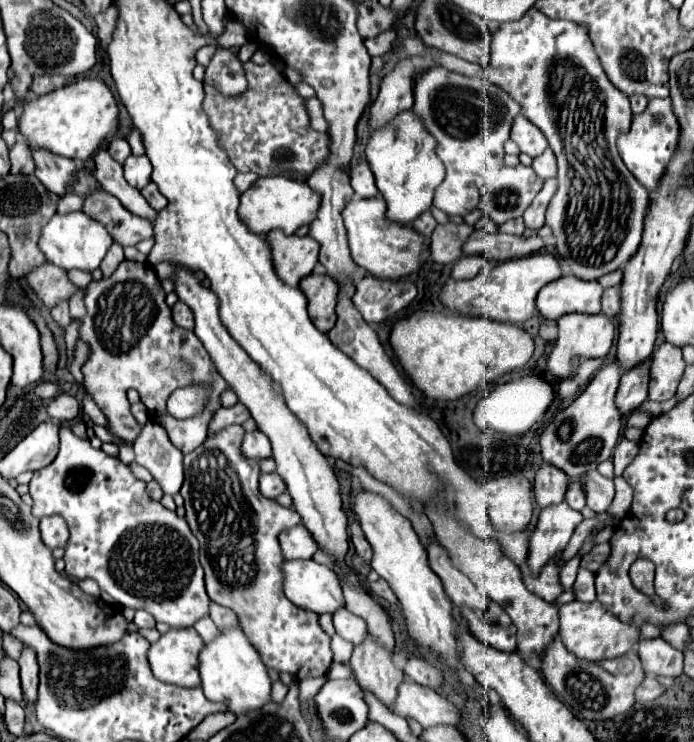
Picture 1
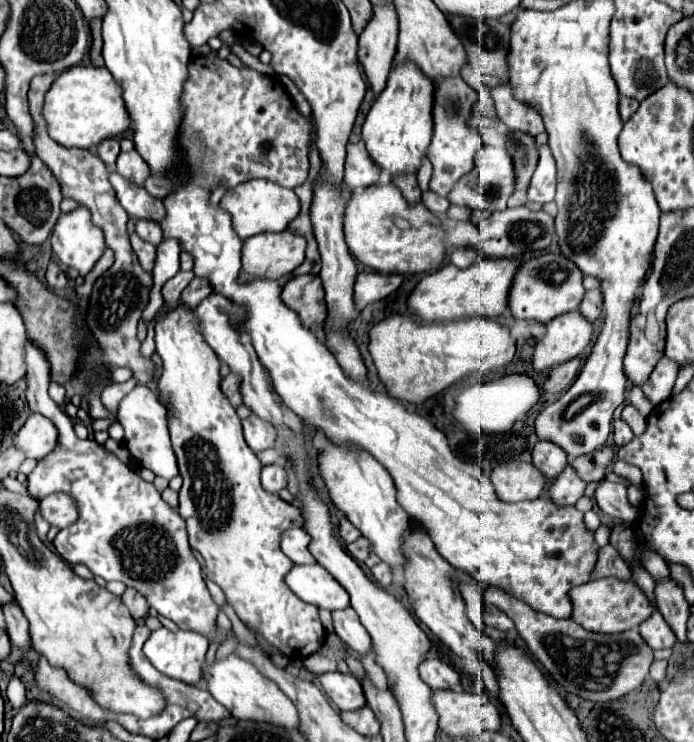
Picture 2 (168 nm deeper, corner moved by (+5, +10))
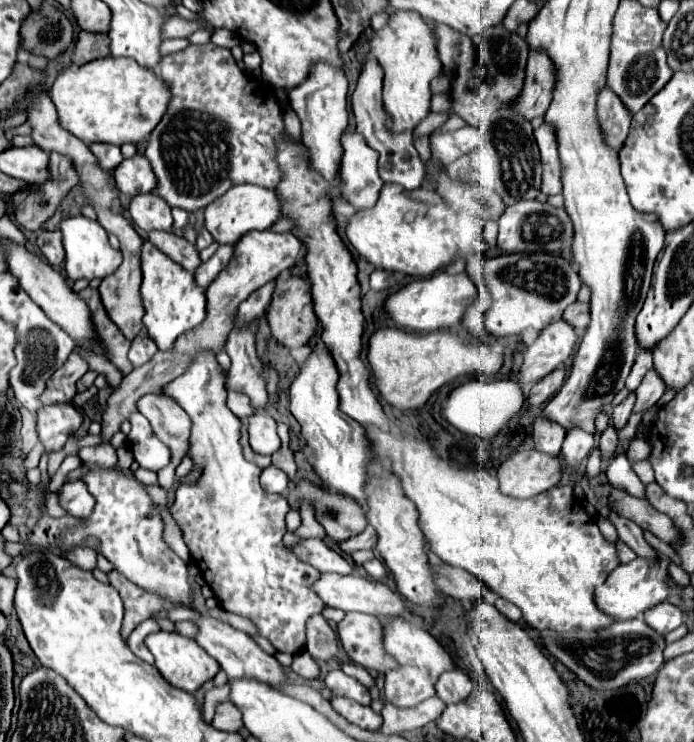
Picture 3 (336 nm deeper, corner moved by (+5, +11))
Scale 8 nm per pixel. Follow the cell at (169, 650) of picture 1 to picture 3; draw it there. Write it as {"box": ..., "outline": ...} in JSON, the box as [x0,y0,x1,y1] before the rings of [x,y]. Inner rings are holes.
{"box":[146,631,220,693],"outline":[[[160,631],[160,633],[154,633],[154,635],[148,635],[146,639],[146,645],[150,649],[150,653],[154,655],[154,665],[156,669],[166,677],[166,681],[170,681],[170,685],[174,685],[176,689],[184,689],[188,693],[196,693],[206,681],[212,681],[214,675],[220,671],[220,665],[194,641],[194,639],[188,639],[184,635],[178,635],[178,633],[166,633],[166,631]]]}

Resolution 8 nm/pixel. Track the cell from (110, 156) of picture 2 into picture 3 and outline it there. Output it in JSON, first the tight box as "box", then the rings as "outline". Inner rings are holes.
{"box":[88,143,124,171],"outline":[[[94,143],[94,145],[88,145],[88,149],[94,153],[96,161],[98,161],[98,163],[102,165],[102,169],[106,169],[106,171],[116,169],[116,167],[120,165],[120,161],[124,159],[118,145],[110,145],[110,143]]]}

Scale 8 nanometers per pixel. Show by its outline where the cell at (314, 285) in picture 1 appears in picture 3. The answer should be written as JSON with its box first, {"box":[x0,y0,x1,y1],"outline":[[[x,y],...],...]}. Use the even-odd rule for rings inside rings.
{"box":[266,277,318,347],"outline":[[[290,277],[288,281],[278,281],[272,301],[266,309],[266,319],[272,331],[272,337],[282,343],[284,347],[300,347],[310,341],[318,327],[318,319],[312,309],[312,295],[310,295],[310,283],[302,277]]]}

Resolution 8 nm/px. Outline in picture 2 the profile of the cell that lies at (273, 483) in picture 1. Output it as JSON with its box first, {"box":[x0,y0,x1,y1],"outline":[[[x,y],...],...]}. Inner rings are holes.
{"box":[260,464,288,492],"outline":[[[280,464],[262,466],[260,478],[262,478],[262,488],[266,492],[280,492],[288,484],[288,474],[286,474],[286,470]]]}

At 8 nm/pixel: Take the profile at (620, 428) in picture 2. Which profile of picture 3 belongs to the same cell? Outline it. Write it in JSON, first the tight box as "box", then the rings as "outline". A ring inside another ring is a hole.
{"box":[614,391,636,429],"outline":[[[632,391],[620,405],[614,407],[614,427],[616,427],[616,429],[622,429],[622,427],[626,425],[628,417],[630,417],[630,413],[632,413],[634,401],[636,401],[636,397],[634,397],[634,391]]]}

